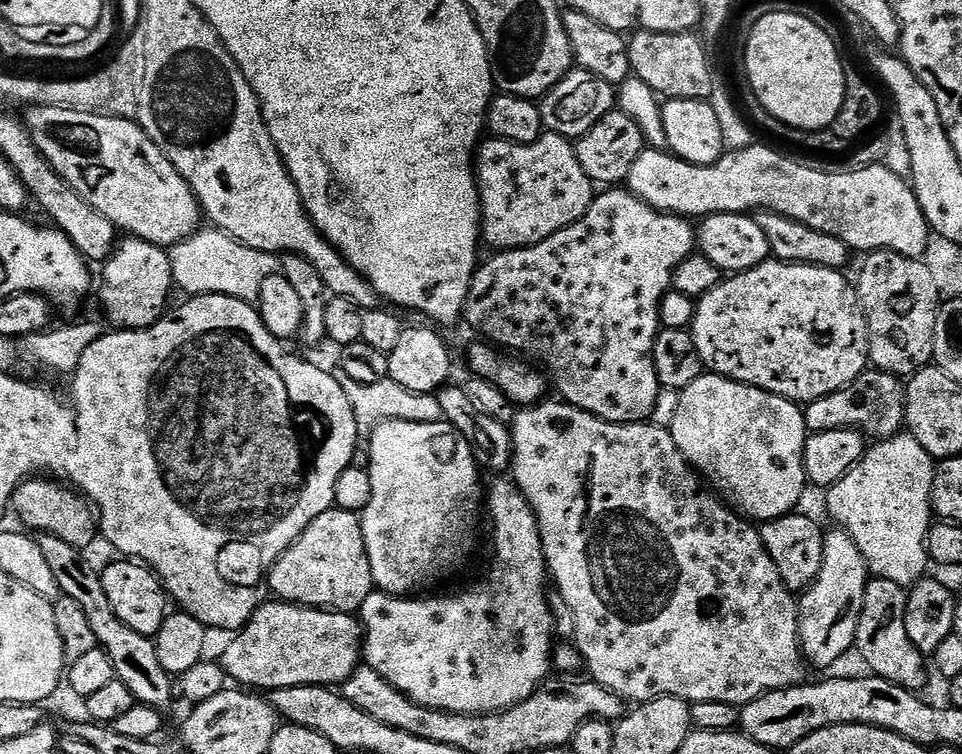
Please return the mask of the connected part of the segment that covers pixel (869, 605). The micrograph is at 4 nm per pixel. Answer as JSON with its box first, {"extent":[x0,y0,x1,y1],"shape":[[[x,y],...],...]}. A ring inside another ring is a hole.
{"extent":[854,579,928,690],"shape":[[[869,579],[854,648],[868,661],[871,675],[886,678],[903,688],[920,690],[928,680],[928,668],[924,665],[925,653],[919,652],[914,642],[910,642],[910,634],[906,634],[907,605],[908,592],[898,582]]]}

